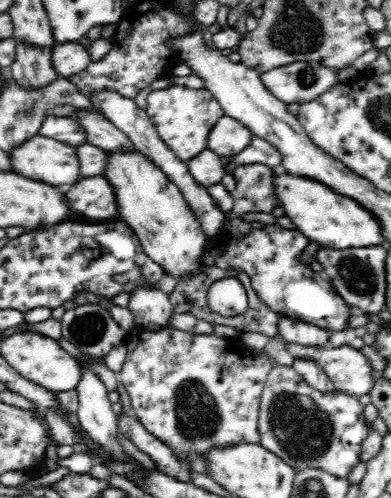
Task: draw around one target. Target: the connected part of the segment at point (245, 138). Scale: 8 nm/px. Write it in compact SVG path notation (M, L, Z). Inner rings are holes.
M224 116L217 121L208 136L208 150L220 157L234 157L248 148L254 138L251 128L238 120Z

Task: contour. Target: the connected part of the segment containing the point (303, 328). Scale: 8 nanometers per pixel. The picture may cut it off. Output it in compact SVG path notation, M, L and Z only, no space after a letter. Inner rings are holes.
M282 315L277 320L277 334L289 344L306 347L324 347L331 335L324 328Z

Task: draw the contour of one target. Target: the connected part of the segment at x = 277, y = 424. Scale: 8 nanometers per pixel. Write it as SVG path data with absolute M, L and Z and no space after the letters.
M276 364L268 374L260 398L260 444L297 471L315 468L348 479L350 472L361 462L362 443L369 434L364 408L358 395L336 388L318 390L294 367Z

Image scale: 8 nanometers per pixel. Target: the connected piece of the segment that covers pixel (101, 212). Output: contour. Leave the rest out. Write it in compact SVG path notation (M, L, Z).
M85 177L66 193L74 212L88 217L111 221L118 218L116 189L108 177Z

